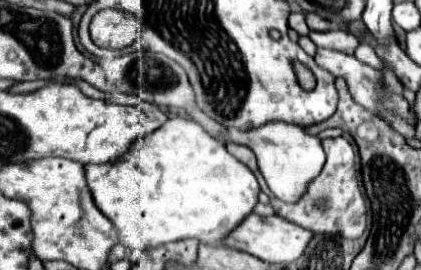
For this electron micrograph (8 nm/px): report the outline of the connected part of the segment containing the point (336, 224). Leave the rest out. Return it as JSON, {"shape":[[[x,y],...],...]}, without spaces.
{"shape":[[[339,136],[339,138],[323,140],[323,148],[327,154],[327,162],[325,162],[321,174],[307,186],[307,192],[303,194],[303,198],[289,204],[289,202],[281,202],[279,198],[273,198],[269,186],[265,184],[265,180],[257,168],[253,150],[249,150],[247,146],[241,146],[241,144],[227,144],[229,154],[233,154],[239,162],[243,162],[257,176],[259,186],[271,198],[271,204],[273,204],[277,216],[281,216],[293,224],[299,224],[311,232],[317,232],[317,234],[341,234],[343,238],[357,240],[367,228],[367,206],[365,206],[365,198],[361,194],[357,170],[355,170],[355,154],[357,154],[355,146],[349,138]]]}

